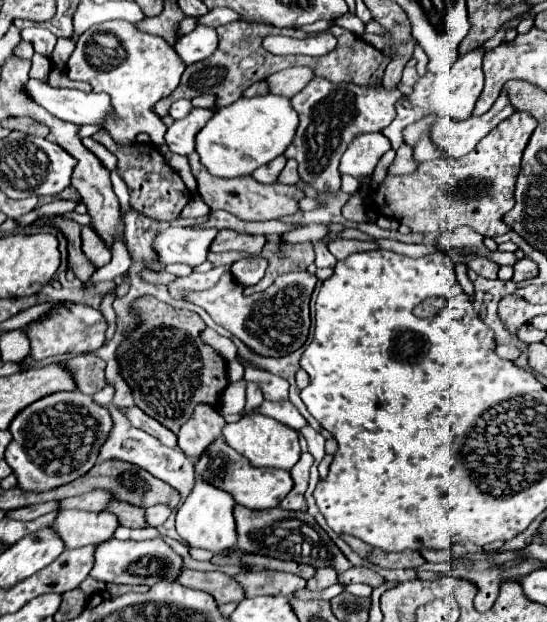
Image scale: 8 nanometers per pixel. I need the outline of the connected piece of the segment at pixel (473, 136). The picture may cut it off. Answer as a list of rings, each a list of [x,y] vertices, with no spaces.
[[[501,93],[493,107],[479,117],[469,117],[465,121],[445,117],[437,119],[431,129],[431,139],[435,141],[435,145],[439,145],[445,157],[459,159],[467,155],[503,119],[511,117],[511,113],[515,113],[515,107],[511,105],[507,93]]]

